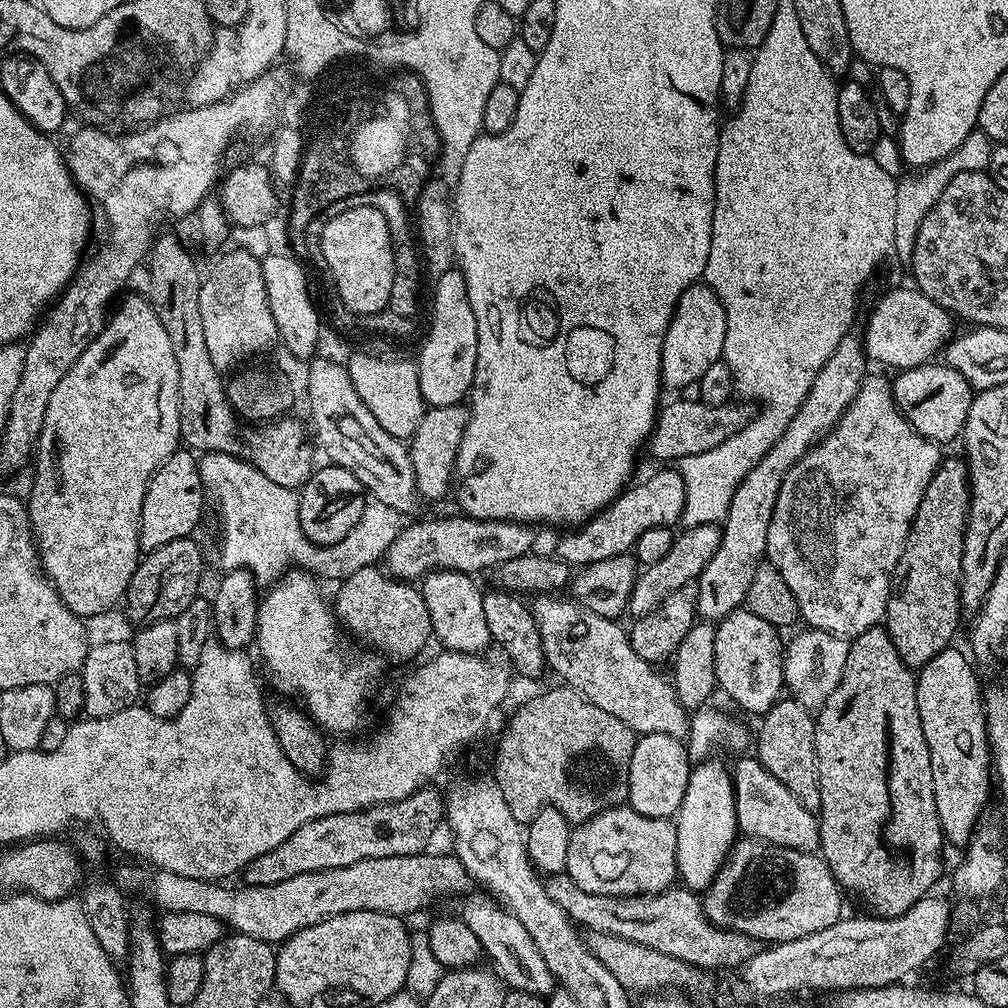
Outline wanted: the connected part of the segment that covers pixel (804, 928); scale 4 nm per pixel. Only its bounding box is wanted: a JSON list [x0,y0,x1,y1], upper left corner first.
[702,838,842,944]

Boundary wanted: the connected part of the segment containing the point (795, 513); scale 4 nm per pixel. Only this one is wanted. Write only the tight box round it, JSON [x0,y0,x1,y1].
[766,375,942,638]

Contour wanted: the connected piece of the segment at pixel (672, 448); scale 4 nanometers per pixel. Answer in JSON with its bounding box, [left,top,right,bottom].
[646,398,754,462]

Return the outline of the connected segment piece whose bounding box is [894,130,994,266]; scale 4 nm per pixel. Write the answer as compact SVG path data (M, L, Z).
M979 130L971 132L957 152L951 152L948 157L939 160L937 164L930 164L927 168L917 171L909 180L901 179L897 183L896 205L894 206L895 259L900 259L904 266L911 265L914 240L918 238L918 226L922 226L922 218L926 218L934 202L938 202L942 190L946 190L946 186L955 176L963 172L985 171L990 162L993 147L993 141L989 140L983 132Z

